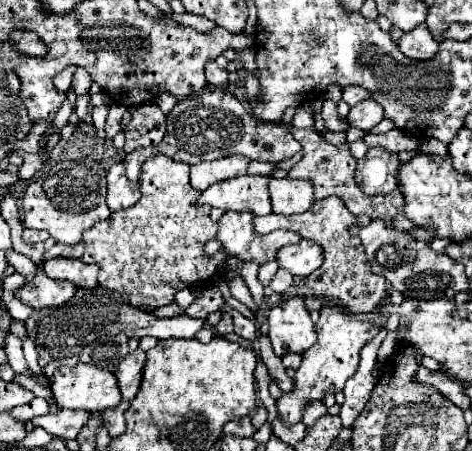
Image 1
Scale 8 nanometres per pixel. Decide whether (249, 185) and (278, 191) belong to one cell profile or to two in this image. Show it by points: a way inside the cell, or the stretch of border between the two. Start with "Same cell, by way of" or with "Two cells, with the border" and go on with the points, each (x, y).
Two cells, with the border (270, 177), (268, 181), (268, 195), (271, 199), (272, 213)

